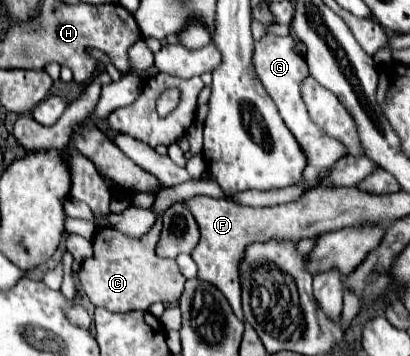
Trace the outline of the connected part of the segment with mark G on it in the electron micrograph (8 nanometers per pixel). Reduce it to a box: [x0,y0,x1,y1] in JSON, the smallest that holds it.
[253,35,347,186]

